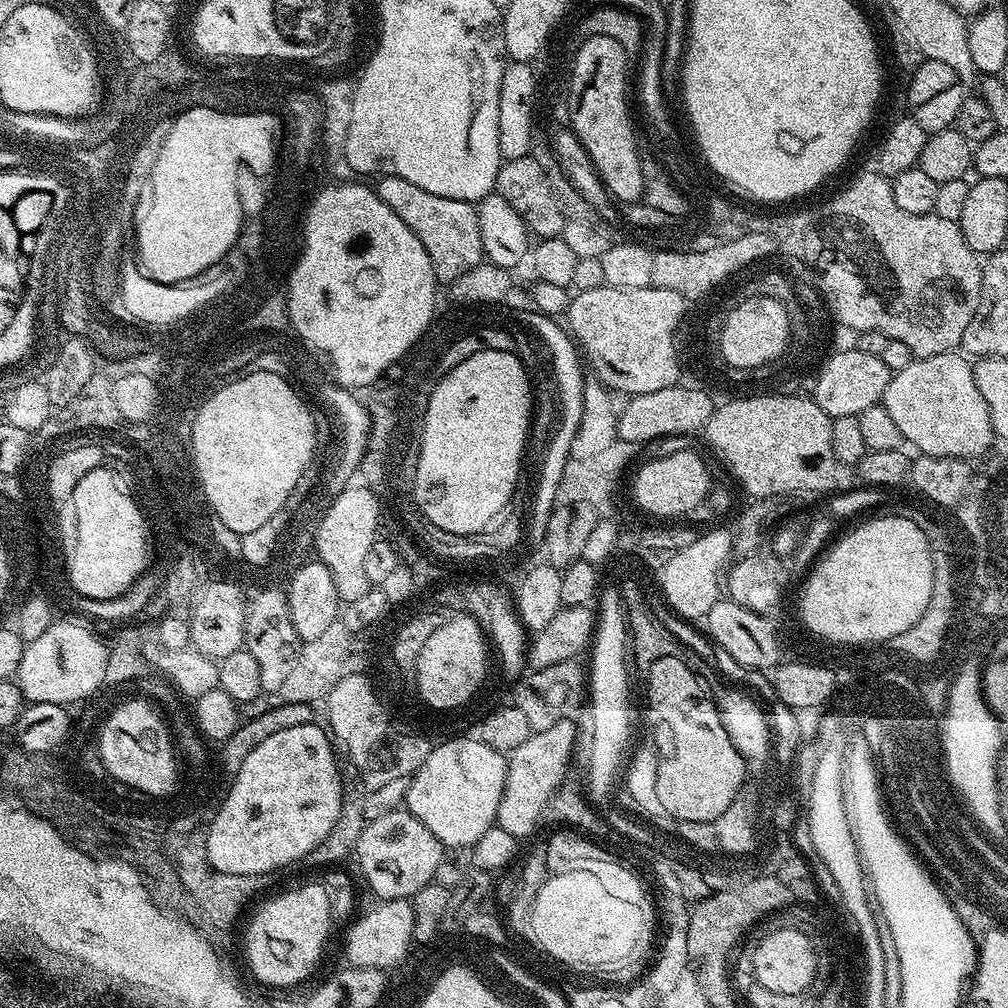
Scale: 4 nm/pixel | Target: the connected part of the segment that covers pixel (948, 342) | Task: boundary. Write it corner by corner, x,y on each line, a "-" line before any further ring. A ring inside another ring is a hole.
869,170
869,172
862,173
861,176
854,177
820,213
815,214
812,229
812,234
805,232
810,240
808,247
802,251
802,260
814,277
814,284
823,297
827,311
835,319
837,316
846,327
857,328
860,332
881,332
888,340
906,342
906,346
910,346
912,355
916,358
946,354
960,348
962,334
966,334
966,326
970,326
970,322
976,317
976,309
980,306
980,269
982,264
977,253
973,252
971,246
966,242
959,223
946,222
946,218
938,218
934,214
930,216
906,214
906,210
898,210
898,202
894,202
891,179
883,176
881,172

